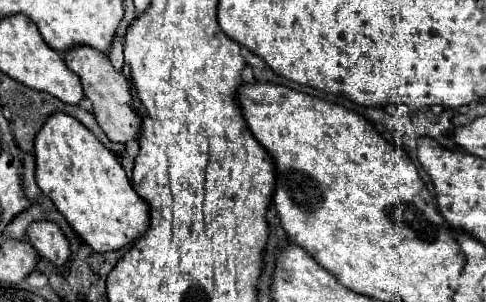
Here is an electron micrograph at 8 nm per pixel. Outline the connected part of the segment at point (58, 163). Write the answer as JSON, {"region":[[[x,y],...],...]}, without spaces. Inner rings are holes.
{"region":[[[54,113],[48,117],[46,125],[40,129],[34,141],[36,151],[36,183],[48,195],[58,211],[66,217],[72,229],[98,253],[118,251],[124,245],[140,239],[150,225],[150,207],[148,203],[134,191],[126,171],[122,169],[118,157],[108,151],[80,121],[66,113]]]}

